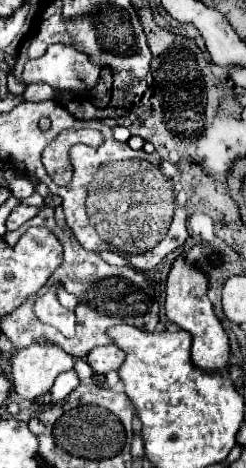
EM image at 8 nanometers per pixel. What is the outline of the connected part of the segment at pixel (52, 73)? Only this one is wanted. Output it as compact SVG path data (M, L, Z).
M50 45L40 59L30 59L24 65L22 81L26 85L46 83L52 89L84 95L96 85L98 73L100 67L94 67L88 55L70 45Z

